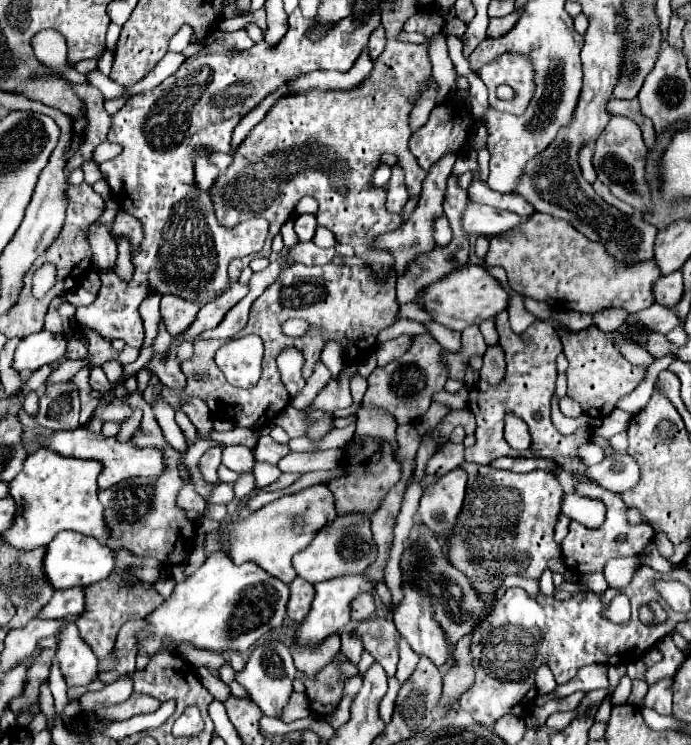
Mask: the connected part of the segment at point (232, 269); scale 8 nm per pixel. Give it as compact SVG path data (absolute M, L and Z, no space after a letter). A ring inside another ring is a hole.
M249 255L240 259L233 259L231 263L229 263L229 279L231 279L231 283L229 285L233 285L236 283L241 275L241 271L245 269L245 267L249 266L250 261L257 257L257 255Z

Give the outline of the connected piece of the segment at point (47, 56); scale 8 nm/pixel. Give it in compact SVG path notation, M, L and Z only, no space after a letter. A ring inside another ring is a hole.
M41 31L33 37L33 51L35 57L39 59L41 65L51 67L51 71L55 73L65 73L69 81L75 83L85 83L85 75L77 75L75 69L71 69L65 61L67 61L67 43L65 37L57 31Z

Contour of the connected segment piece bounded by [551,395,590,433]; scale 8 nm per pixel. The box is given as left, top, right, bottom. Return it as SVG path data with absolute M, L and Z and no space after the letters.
M553 395L553 397L551 397L551 421L553 421L553 425L555 425L561 433L573 433L577 427L589 425L590 417L586 414L582 414L576 419L565 417L565 415L559 411L557 397Z

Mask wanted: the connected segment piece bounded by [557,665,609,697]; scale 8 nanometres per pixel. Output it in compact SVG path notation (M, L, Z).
M587 665L587 667L581 667L581 671L577 671L575 679L571 679L565 685L559 685L557 695L567 697L575 691L593 691L593 689L603 689L607 685L609 685L607 667L605 665Z

